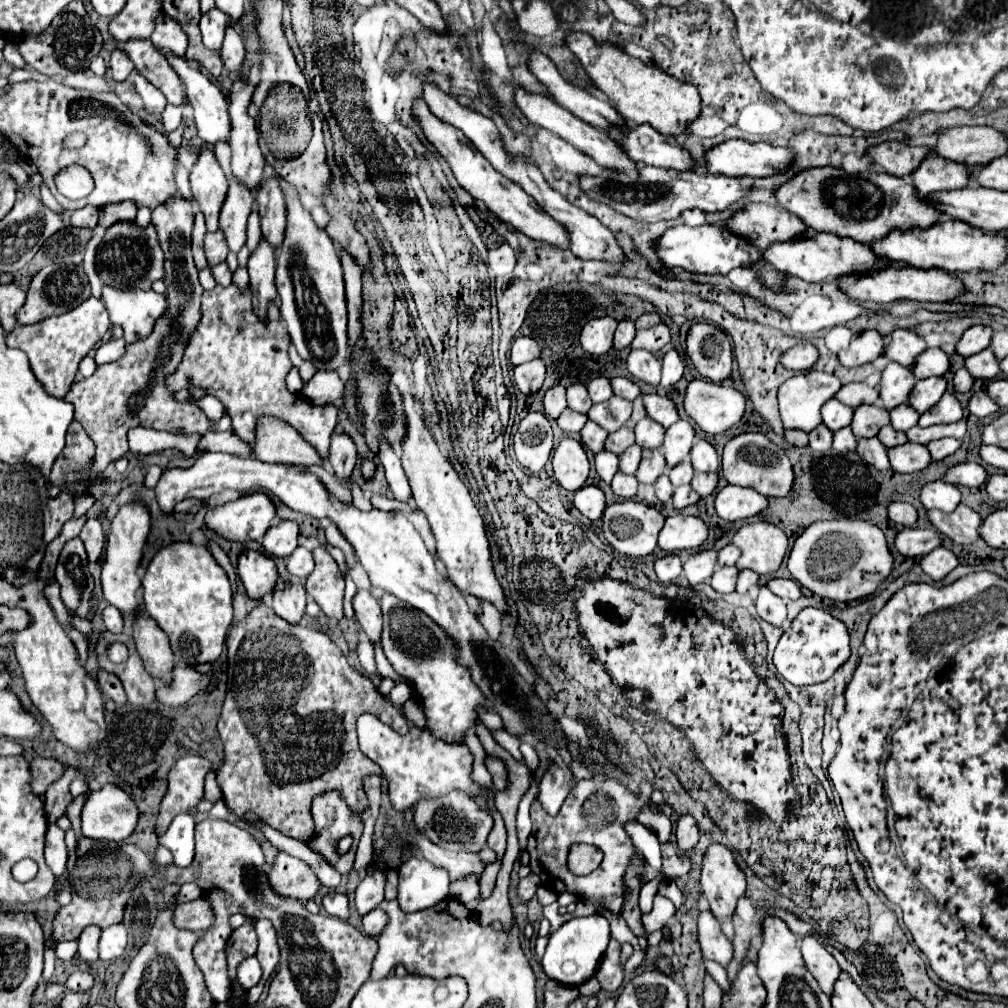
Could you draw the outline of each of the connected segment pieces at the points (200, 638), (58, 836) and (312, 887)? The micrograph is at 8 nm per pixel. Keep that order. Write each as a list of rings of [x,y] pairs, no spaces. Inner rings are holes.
[[[174,542],[162,548],[152,558],[142,586],[144,608],[168,634],[178,664],[204,664],[220,658],[232,622],[232,588],[206,546]]]
[[[56,824],[48,826],[44,856],[46,856],[48,868],[54,872],[54,876],[60,876],[66,868],[68,850],[66,850],[66,844],[64,844],[64,830],[60,830]]]
[[[278,852],[268,876],[270,876],[272,888],[278,894],[292,896],[296,900],[314,898],[322,886],[306,862],[294,858],[286,852]]]

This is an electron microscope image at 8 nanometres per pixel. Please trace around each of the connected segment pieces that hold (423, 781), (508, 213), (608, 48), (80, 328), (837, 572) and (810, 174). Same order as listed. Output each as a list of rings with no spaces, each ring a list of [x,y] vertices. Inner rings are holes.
[[[365,713],[356,721],[359,747],[370,760],[374,760],[390,784],[390,802],[396,810],[412,808],[420,798],[442,796],[458,788],[468,796],[476,796],[480,786],[470,778],[472,754],[466,744],[448,744],[434,736],[426,728],[412,728],[406,736],[378,720],[373,714]]]
[[[420,98],[414,104],[414,116],[418,118],[418,122],[422,124],[422,130],[426,134],[426,138],[436,146],[436,150],[440,152],[440,156],[444,156],[456,176],[456,180],[460,182],[460,186],[470,192],[474,196],[474,200],[486,208],[488,212],[492,212],[496,218],[500,218],[502,222],[510,224],[514,230],[526,234],[532,240],[542,240],[548,244],[554,244],[558,248],[568,248],[568,234],[566,230],[546,212],[542,210],[536,200],[526,194],[518,184],[514,184],[512,180],[508,180],[506,176],[502,176],[500,172],[496,172],[484,158],[480,152],[476,152],[476,148],[472,148],[472,144],[468,142],[468,138],[454,126],[440,122],[426,106],[426,102]]]
[[[568,32],[564,42],[574,52],[592,84],[614,102],[616,112],[630,124],[650,124],[656,132],[670,136],[684,132],[686,122],[700,114],[698,90],[688,82],[676,80],[658,66],[648,66],[642,60],[622,52],[618,46],[610,42],[596,42],[584,32]]]
[[[90,296],[78,308],[62,316],[52,316],[34,326],[16,326],[6,336],[6,344],[10,348],[24,350],[28,354],[30,368],[36,380],[42,384],[42,388],[46,388],[48,394],[62,398],[70,390],[82,358],[88,356],[88,352],[96,348],[96,344],[102,340],[102,336],[108,332],[110,326],[112,322],[108,318],[104,304]]]
[[[830,520],[814,522],[798,538],[788,558],[788,570],[796,582],[812,590],[820,598],[836,602],[852,602],[872,594],[892,570],[892,554],[888,550],[884,532],[866,520]],[[848,548],[850,556],[836,552]]]
[[[822,166],[822,168],[806,168],[802,172],[798,172],[794,178],[790,178],[788,182],[784,182],[782,186],[778,186],[774,190],[774,196],[778,200],[778,204],[786,210],[786,212],[794,212],[794,216],[798,216],[806,228],[814,230],[814,232],[832,232],[840,238],[852,238],[858,240],[860,244],[870,244],[876,238],[886,236],[892,230],[908,230],[908,228],[928,228],[932,224],[938,222],[938,212],[928,206],[926,202],[922,202],[922,198],[918,198],[916,188],[912,186],[912,182],[908,178],[896,178],[896,176],[888,176],[884,172],[858,172],[858,174],[846,174],[840,168],[834,166]]]

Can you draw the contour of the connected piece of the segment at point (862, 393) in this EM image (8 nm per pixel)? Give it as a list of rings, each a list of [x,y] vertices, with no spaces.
[[[856,382],[856,384],[846,384],[842,386],[836,394],[836,400],[848,404],[850,408],[856,408],[860,404],[878,404],[878,390],[870,388],[864,382]]]

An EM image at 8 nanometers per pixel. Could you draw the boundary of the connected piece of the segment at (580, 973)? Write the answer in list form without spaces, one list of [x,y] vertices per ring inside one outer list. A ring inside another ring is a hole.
[[[592,914],[592,916],[572,918],[568,922],[564,922],[556,932],[550,934],[546,954],[542,958],[542,968],[548,974],[548,978],[552,978],[560,984],[580,986],[590,976],[594,976],[596,966],[608,946],[608,938],[610,938],[610,926],[604,916]]]

